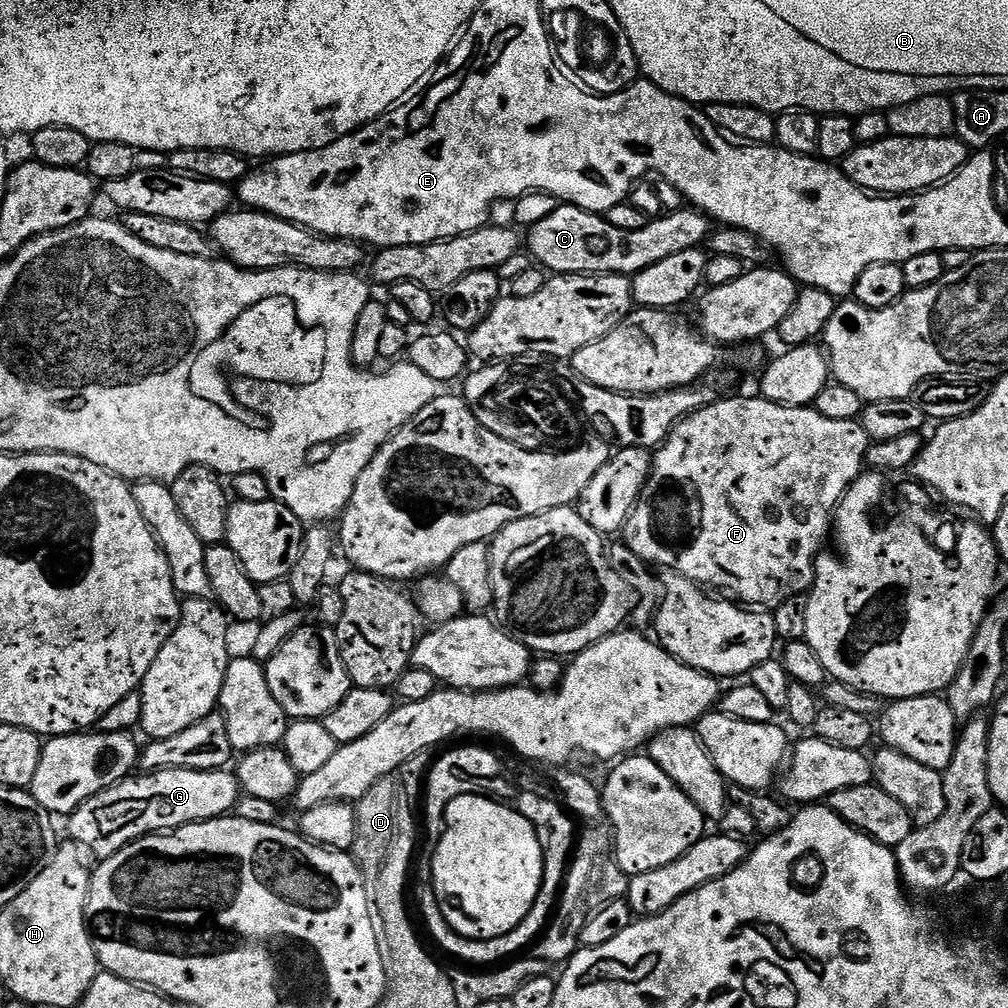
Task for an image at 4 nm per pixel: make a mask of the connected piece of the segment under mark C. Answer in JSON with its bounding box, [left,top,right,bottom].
[526,203,713,278]

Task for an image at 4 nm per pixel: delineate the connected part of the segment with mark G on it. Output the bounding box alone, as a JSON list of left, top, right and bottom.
[67,768,241,860]

